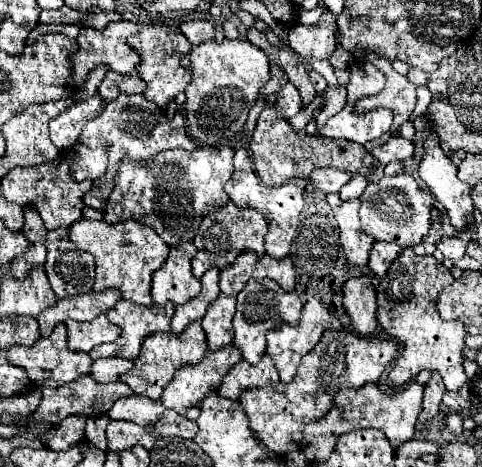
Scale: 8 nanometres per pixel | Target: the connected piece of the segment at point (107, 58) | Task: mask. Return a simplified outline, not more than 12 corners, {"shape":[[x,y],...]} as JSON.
{"shape":[[135,22],[82,28],[71,56],[73,82],[99,64],[131,74],[139,56],[127,46]]}

